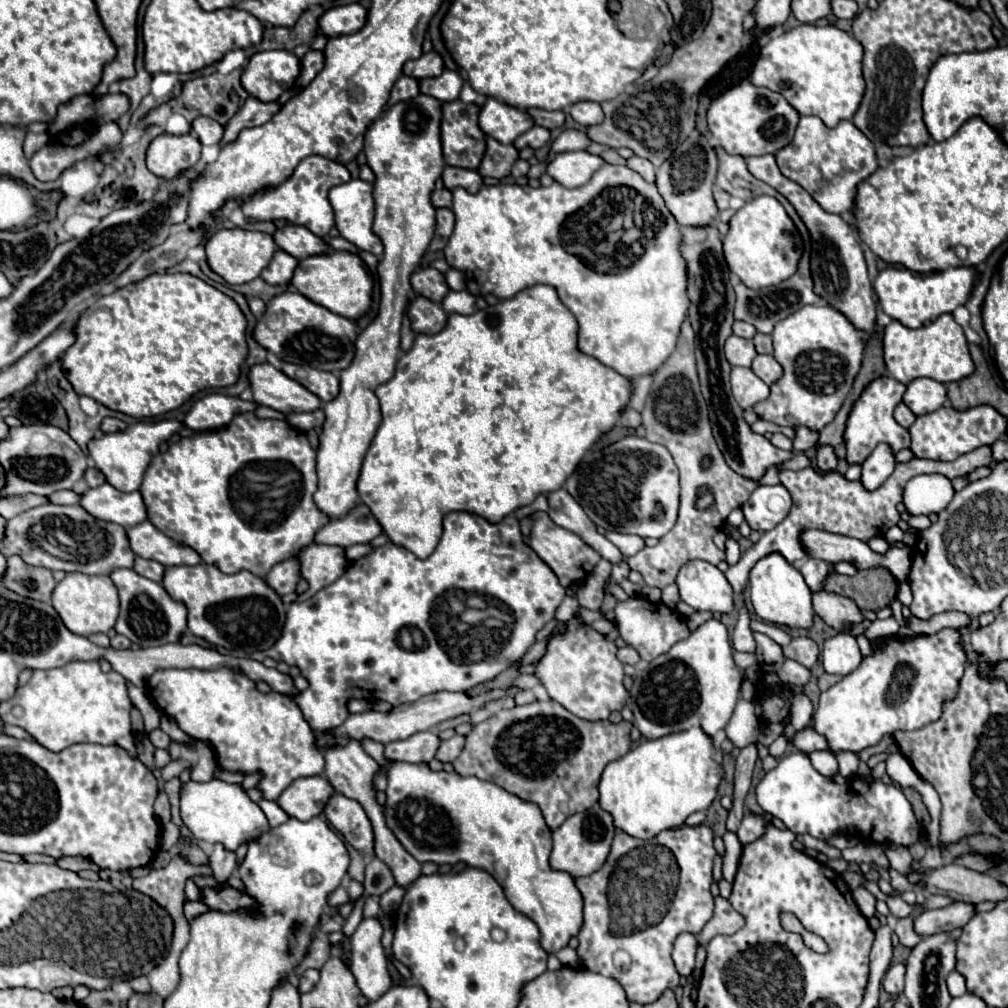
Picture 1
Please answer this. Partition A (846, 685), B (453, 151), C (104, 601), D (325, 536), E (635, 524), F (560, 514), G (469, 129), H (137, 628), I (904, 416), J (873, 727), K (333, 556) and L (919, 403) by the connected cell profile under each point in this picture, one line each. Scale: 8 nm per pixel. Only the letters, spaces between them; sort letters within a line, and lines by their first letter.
A J
B G
C
D
E
F
H
I
K
L

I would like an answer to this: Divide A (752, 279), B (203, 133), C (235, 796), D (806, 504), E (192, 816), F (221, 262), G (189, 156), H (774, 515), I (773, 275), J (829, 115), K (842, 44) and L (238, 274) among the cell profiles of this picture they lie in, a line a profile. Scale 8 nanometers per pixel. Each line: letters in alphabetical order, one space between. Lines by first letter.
A I
B
C E
D
F L
G
H
J K

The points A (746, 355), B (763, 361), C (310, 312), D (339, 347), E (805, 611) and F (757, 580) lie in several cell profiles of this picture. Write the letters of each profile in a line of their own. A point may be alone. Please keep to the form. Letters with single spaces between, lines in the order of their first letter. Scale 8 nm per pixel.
A
B
C D
E F

